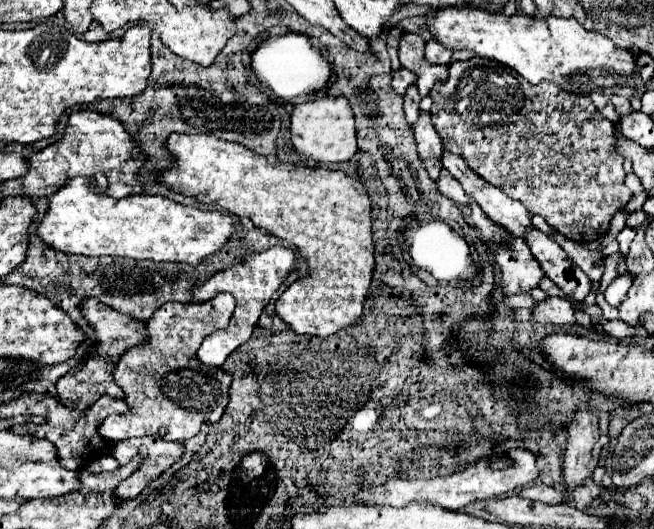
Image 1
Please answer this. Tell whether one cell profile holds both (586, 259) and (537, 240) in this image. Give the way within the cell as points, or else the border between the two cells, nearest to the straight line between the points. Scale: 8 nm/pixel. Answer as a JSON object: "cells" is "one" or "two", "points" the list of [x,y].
{"cells":"two","points":[[552,238],[562,246],[566,254],[574,261],[574,264],[577,264],[593,283]]}

